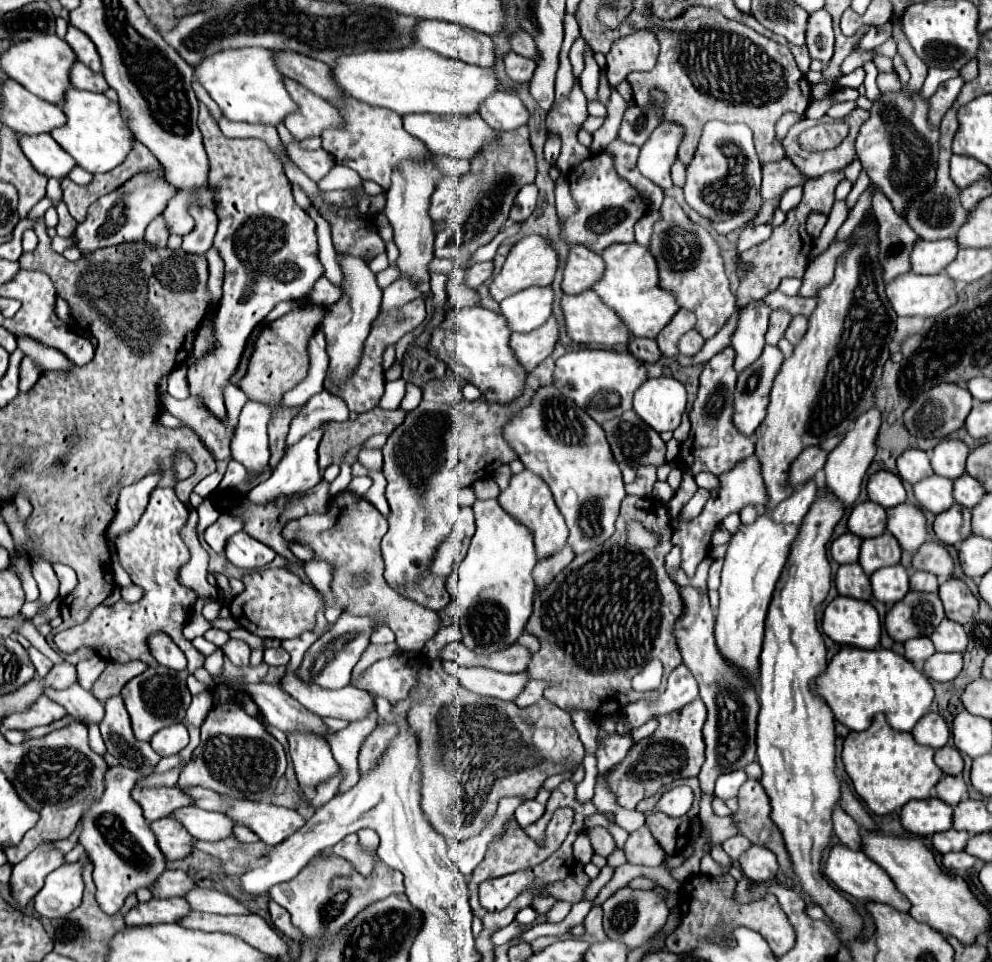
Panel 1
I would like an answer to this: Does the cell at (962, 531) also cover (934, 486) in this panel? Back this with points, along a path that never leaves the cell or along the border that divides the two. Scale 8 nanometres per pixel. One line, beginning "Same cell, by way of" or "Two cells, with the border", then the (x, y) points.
Two cells, with the border (936, 516), (938, 516), (940, 513), (943, 513), (944, 511), (947, 511), (948, 509), (950, 509), (950, 507), (952, 507), (952, 505), (955, 504)

